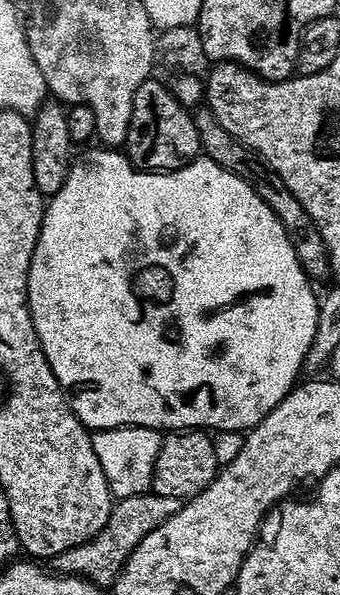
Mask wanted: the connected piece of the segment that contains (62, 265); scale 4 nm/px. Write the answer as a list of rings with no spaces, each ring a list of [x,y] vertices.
[[[91,151],[72,162],[63,188],[50,200],[43,216],[43,228],[29,273],[27,305],[45,357],[67,392],[75,416],[88,431],[144,427],[156,433],[195,433],[200,429],[211,433],[250,433],[286,401],[300,382],[303,362],[309,359],[311,346],[319,337],[321,299],[311,288],[313,280],[303,268],[296,240],[287,224],[279,219],[276,208],[242,177],[210,161],[196,161],[190,167],[170,173],[148,173],[130,165],[111,167],[111,155],[107,151]]]

